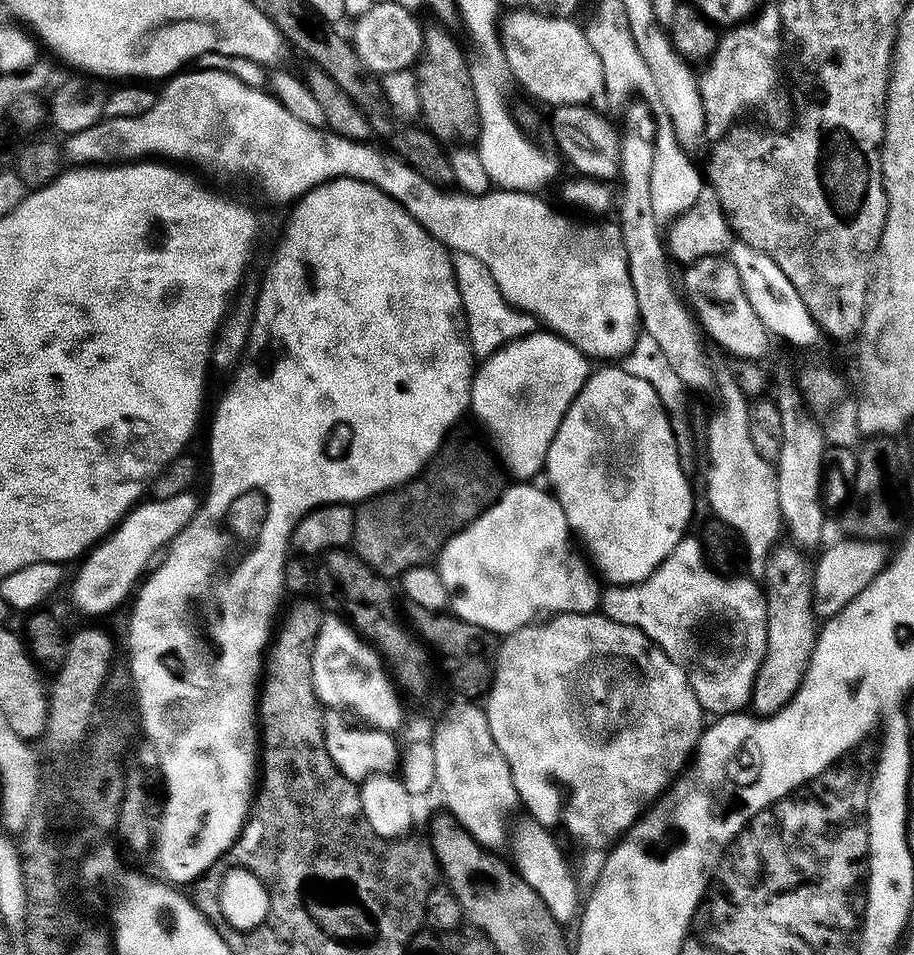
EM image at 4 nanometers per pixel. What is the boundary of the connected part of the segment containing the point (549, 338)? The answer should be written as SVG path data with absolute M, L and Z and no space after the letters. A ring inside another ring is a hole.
M537 330L500 348L475 369L471 415L476 415L492 435L491 447L513 481L528 482L536 478L532 476L541 475L550 442L578 390L588 380L588 364L589 357L568 340L554 332Z

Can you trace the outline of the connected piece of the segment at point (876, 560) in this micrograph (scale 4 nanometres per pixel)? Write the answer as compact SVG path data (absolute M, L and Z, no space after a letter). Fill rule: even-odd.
M840 538L820 556L820 561L811 569L812 611L820 618L837 616L854 597L862 594L866 586L884 569L890 559L883 543L875 540Z

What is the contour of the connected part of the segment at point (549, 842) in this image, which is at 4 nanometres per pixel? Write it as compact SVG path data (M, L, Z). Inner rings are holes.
M524 818L520 825L515 825L514 835L510 840L512 852L516 855L514 867L520 876L534 890L538 890L538 898L546 902L546 910L554 914L554 918L562 926L577 919L578 913L582 908L582 896L580 900L580 888L576 885L576 876L572 873L572 868L568 865L568 860L564 857L564 852L560 849L560 844L555 840L553 833L545 828L543 824L536 823L531 818Z

